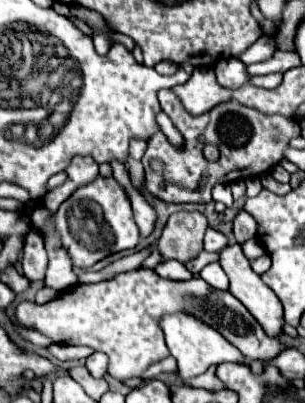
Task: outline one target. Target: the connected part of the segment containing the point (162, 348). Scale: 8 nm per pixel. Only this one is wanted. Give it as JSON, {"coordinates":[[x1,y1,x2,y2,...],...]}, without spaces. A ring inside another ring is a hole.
{"coordinates":[[152,269,128,271,94,285,74,285,46,305,20,303,16,307,16,317,26,327,52,337,60,345,86,345,106,353,110,359,108,375,122,381,138,377,152,363,170,355,156,321,160,321,162,315,176,313,176,309,184,309,218,329,248,361,272,361,288,349,288,345,280,343,276,337,268,337,250,311,240,305,230,291,216,291,200,279,168,281,158,277]]}

